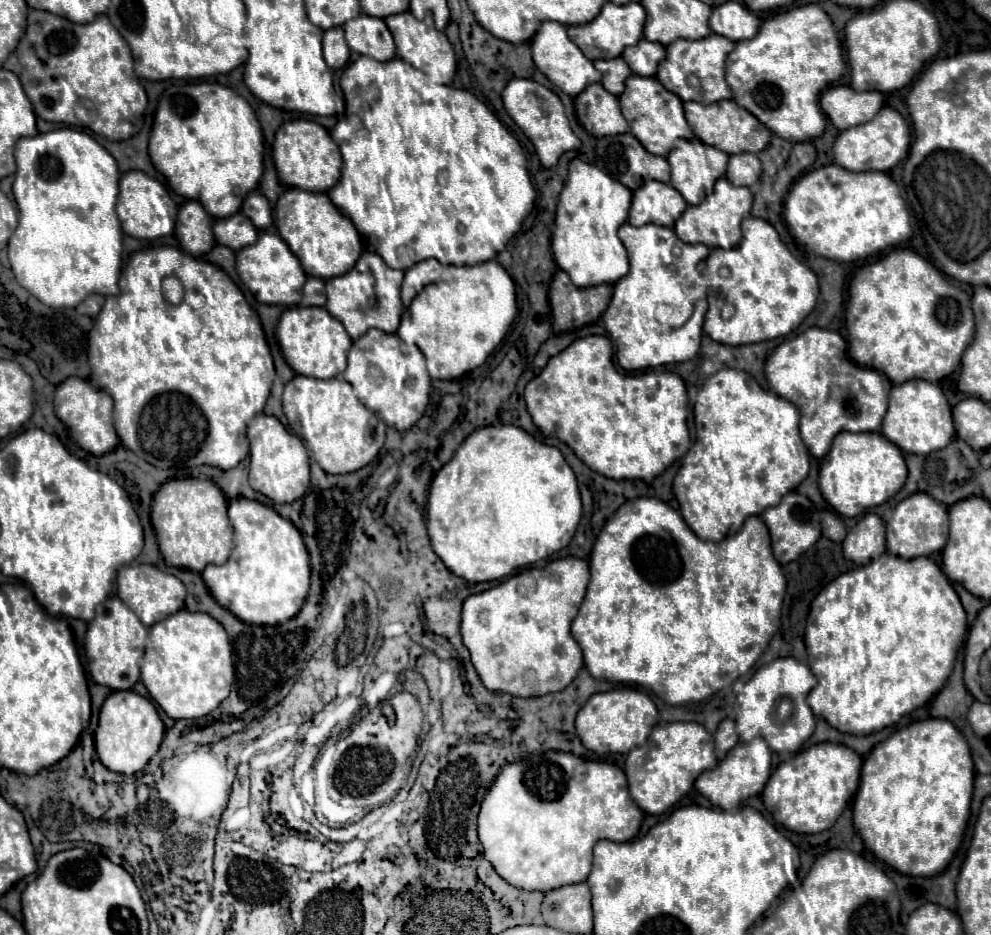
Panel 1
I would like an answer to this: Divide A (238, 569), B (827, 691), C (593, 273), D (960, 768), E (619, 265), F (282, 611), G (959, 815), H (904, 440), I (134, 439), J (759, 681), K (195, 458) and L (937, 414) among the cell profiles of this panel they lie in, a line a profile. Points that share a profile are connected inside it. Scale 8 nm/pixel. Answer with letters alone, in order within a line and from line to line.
A F
B
C E
D G
H L
I K
J

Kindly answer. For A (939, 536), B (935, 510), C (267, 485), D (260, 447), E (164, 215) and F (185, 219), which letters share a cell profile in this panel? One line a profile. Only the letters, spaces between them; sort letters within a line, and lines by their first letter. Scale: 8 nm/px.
A B
C D
E
F

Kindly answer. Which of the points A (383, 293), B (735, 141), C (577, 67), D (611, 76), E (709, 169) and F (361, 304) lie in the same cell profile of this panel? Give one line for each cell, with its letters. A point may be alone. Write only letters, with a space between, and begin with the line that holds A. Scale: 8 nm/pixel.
A F
B
C
D
E

